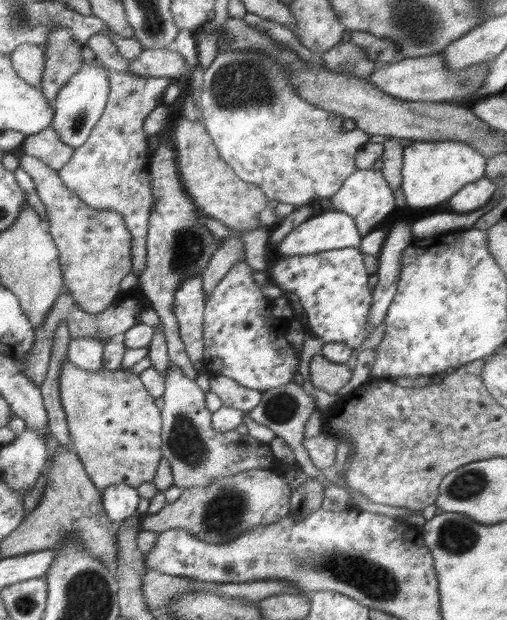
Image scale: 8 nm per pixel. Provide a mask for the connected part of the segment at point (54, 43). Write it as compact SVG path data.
M58 25L48 33L48 39L43 47L46 67L38 89L41 89L44 96L48 98L50 105L54 105L60 89L82 68L83 46L76 45L68 29Z

